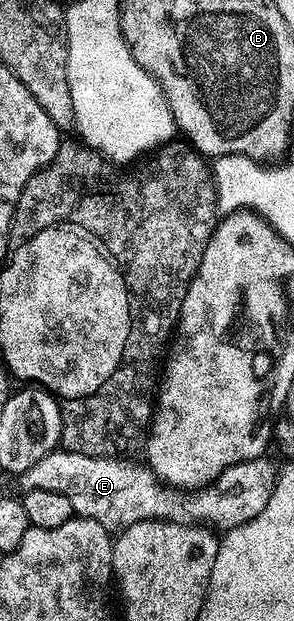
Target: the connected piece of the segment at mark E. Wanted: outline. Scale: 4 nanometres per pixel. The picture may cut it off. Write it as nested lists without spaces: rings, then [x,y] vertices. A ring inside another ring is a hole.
[[[55,449],[25,471],[20,476],[20,483],[26,489],[52,489],[52,493],[64,493],[64,497],[72,501],[75,516],[96,521],[111,533],[123,531],[145,519],[205,525],[218,533],[233,531],[254,520],[268,505],[274,492],[276,467],[266,457],[233,463],[210,483],[193,489],[167,485],[145,462],[133,463],[132,460],[130,457],[105,459]]]

